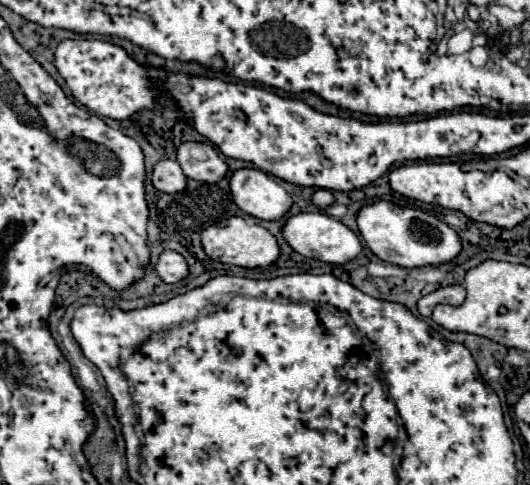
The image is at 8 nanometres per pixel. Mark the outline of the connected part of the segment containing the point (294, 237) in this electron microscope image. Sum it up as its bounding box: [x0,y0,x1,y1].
[282,212,362,264]

